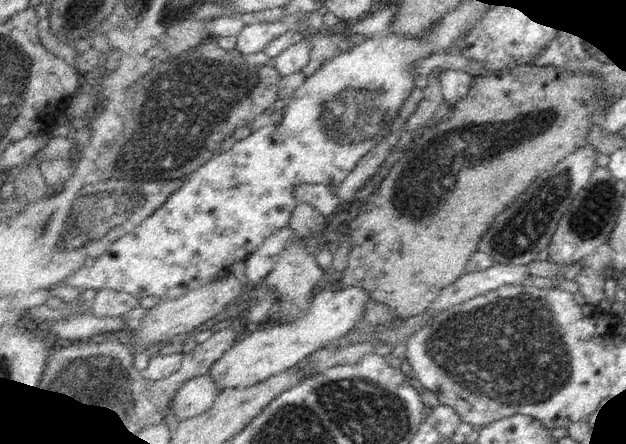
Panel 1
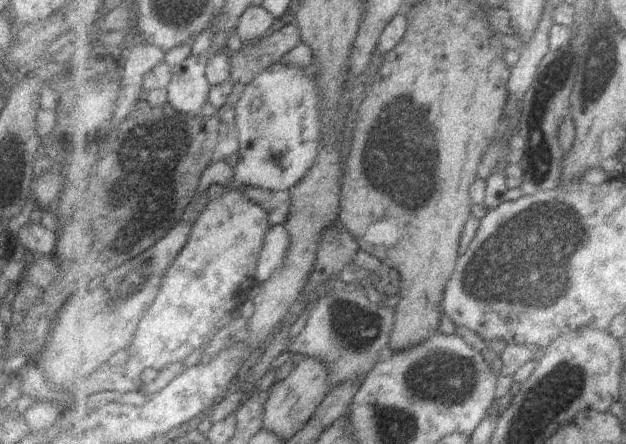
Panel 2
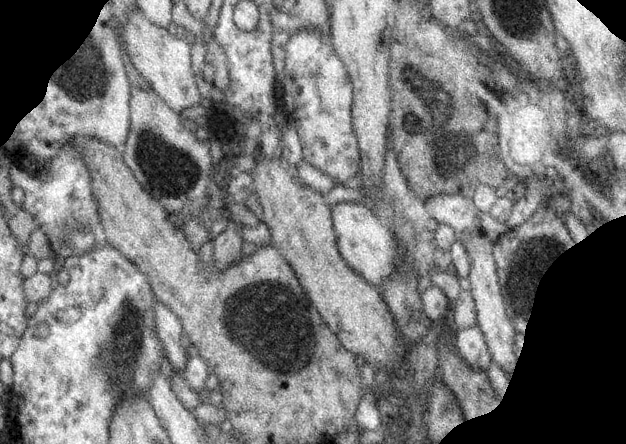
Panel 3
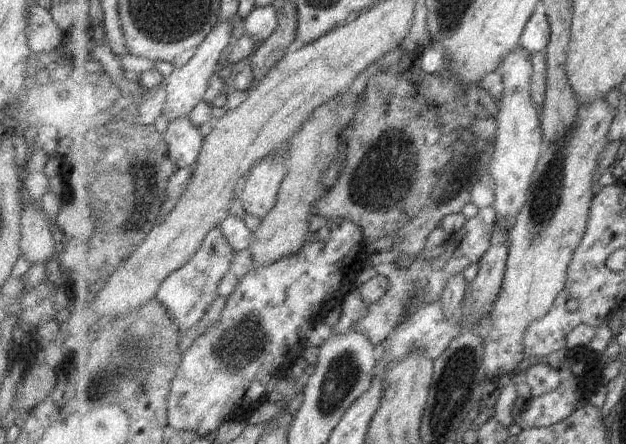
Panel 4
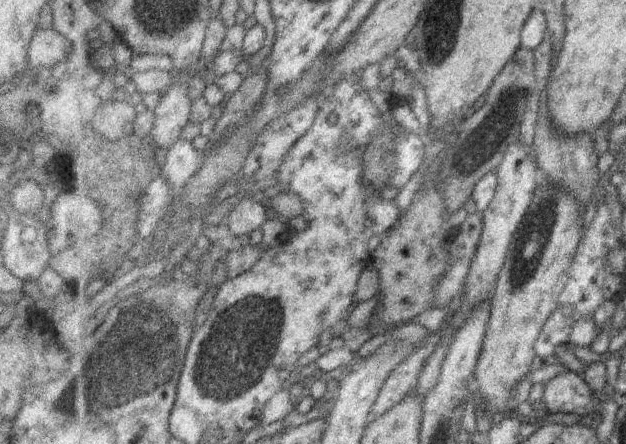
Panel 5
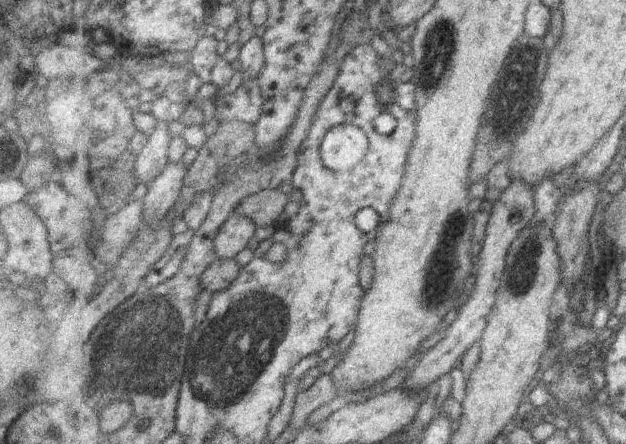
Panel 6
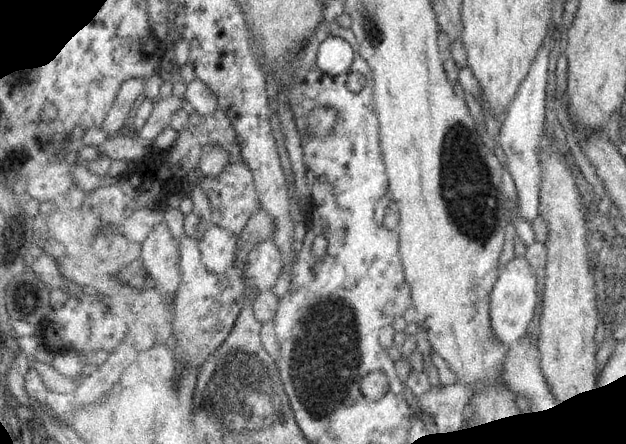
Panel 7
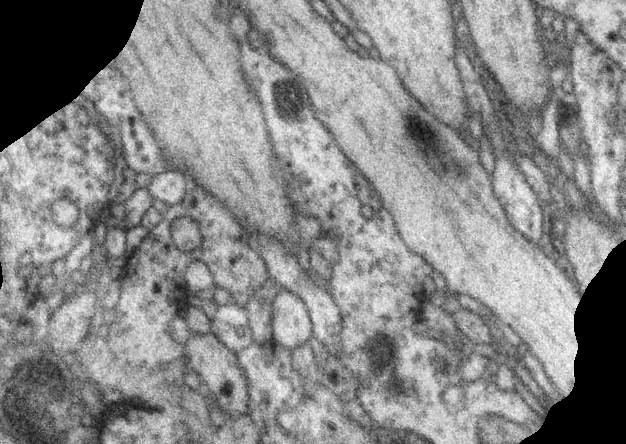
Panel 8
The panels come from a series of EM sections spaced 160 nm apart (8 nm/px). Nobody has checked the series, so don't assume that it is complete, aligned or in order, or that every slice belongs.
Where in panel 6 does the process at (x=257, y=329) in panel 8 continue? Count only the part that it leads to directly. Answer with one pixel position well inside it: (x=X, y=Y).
(x=266, y=207)

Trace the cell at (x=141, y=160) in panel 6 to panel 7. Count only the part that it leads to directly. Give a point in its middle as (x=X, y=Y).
(x=161, y=257)

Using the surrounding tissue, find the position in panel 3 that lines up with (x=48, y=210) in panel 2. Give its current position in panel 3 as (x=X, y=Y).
(x=477, y=43)

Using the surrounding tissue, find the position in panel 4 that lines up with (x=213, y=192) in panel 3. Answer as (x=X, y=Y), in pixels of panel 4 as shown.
(x=337, y=301)

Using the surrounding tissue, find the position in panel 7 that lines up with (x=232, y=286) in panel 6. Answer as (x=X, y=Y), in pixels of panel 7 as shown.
(x=288, y=297)

